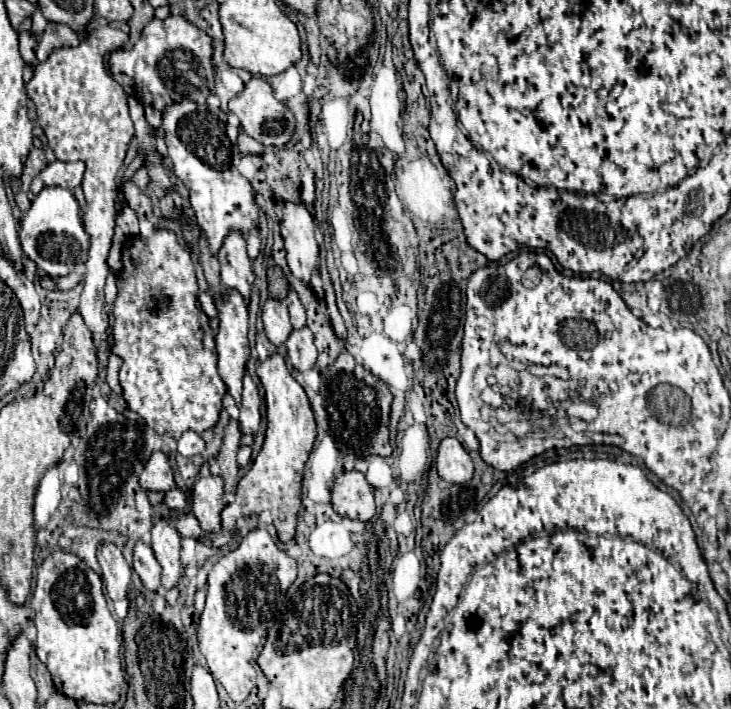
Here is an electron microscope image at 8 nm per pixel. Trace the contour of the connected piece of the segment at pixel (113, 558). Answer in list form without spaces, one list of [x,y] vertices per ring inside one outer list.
[[[104,544],[98,548],[98,562],[102,566],[102,580],[106,582],[108,596],[112,600],[122,600],[128,596],[132,568],[124,560],[122,550],[114,544]]]

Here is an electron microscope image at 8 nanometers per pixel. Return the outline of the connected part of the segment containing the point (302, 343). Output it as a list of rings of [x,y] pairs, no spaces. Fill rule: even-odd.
[[[308,328],[292,330],[290,338],[286,340],[286,348],[288,348],[288,360],[294,366],[294,370],[306,372],[306,370],[314,368],[314,364],[316,364],[316,346],[314,346],[312,332]]]

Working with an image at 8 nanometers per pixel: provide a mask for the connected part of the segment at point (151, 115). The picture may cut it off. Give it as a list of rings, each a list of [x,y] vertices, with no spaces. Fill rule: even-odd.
[[[145,106],[144,114],[146,121],[152,129],[160,128],[162,124],[162,112],[154,109],[152,106]]]

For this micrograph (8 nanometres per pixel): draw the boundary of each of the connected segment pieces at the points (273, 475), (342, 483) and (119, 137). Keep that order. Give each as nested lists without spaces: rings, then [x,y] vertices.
[[[280,354],[270,356],[266,362],[258,364],[256,370],[266,396],[268,410],[268,430],[266,440],[256,456],[254,464],[246,472],[246,476],[238,482],[236,500],[222,510],[222,532],[234,532],[236,520],[250,514],[260,514],[262,510],[270,510],[274,518],[274,526],[280,542],[288,542],[296,532],[296,514],[300,510],[300,488],[302,488],[302,472],[312,450],[316,438],[316,422],[312,416],[312,408],[304,388],[292,378],[286,362]]]
[[[358,470],[342,472],[332,488],[332,506],[340,516],[368,522],[376,514],[374,490]]]
[[[92,22],[92,32],[76,48],[54,50],[48,62],[38,64],[34,78],[26,84],[28,96],[34,100],[38,110],[38,124],[42,124],[50,148],[56,158],[84,160],[86,172],[82,180],[88,208],[82,216],[86,232],[90,234],[90,252],[86,262],[86,280],[80,296],[80,316],[92,332],[94,344],[106,342],[110,336],[108,314],[104,308],[104,282],[110,274],[106,258],[114,236],[114,200],[116,200],[116,178],[124,164],[128,144],[134,136],[132,118],[128,114],[128,96],[122,86],[106,70],[106,54],[120,50],[128,42],[128,34],[110,28],[106,24]]]

